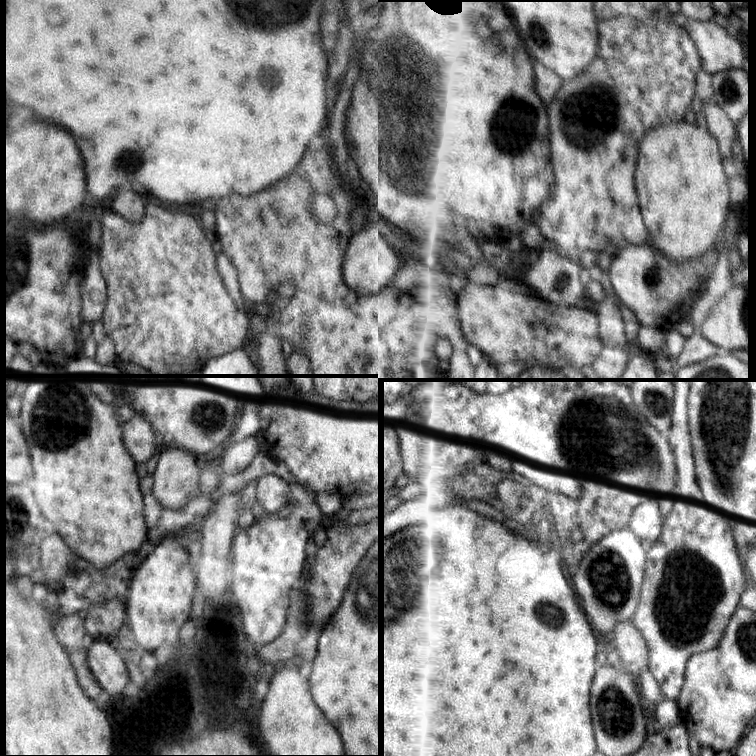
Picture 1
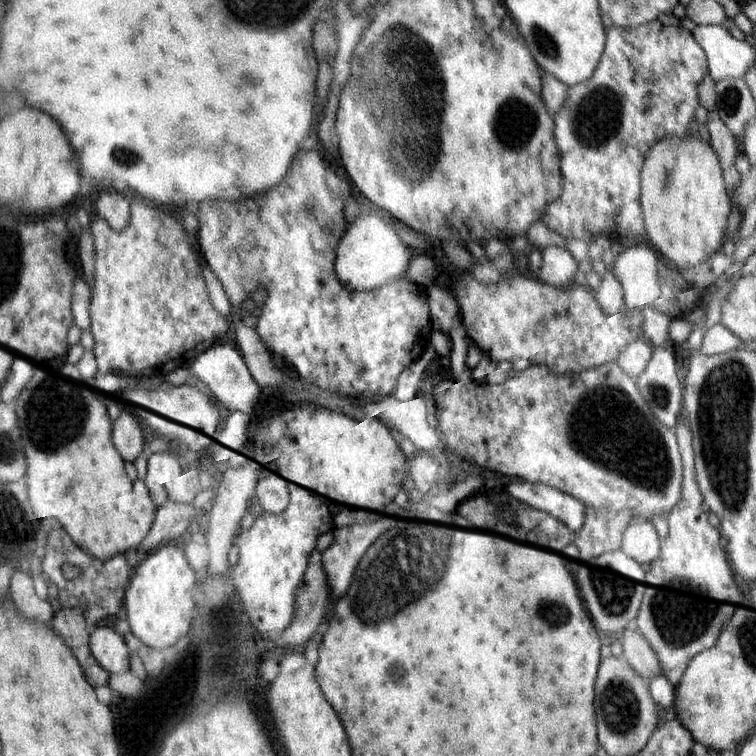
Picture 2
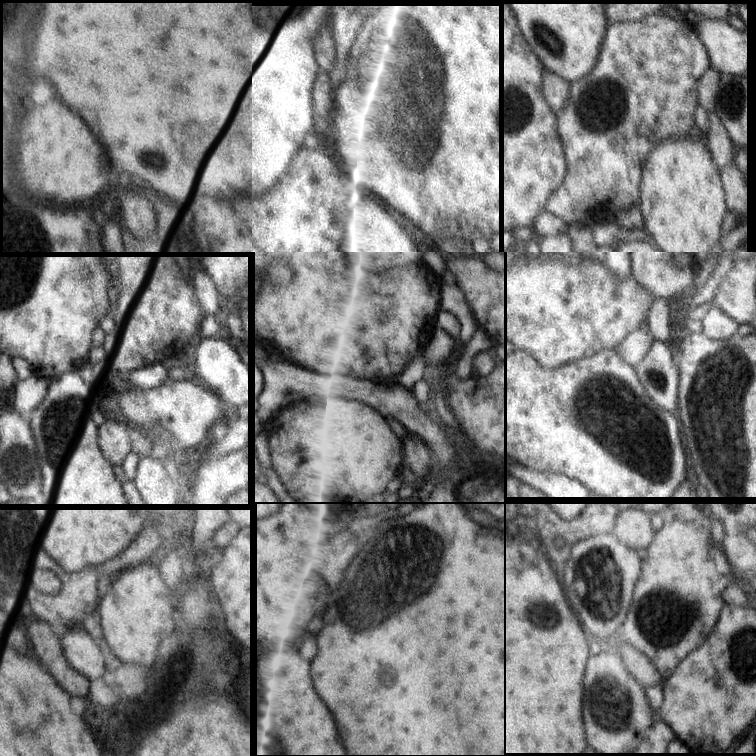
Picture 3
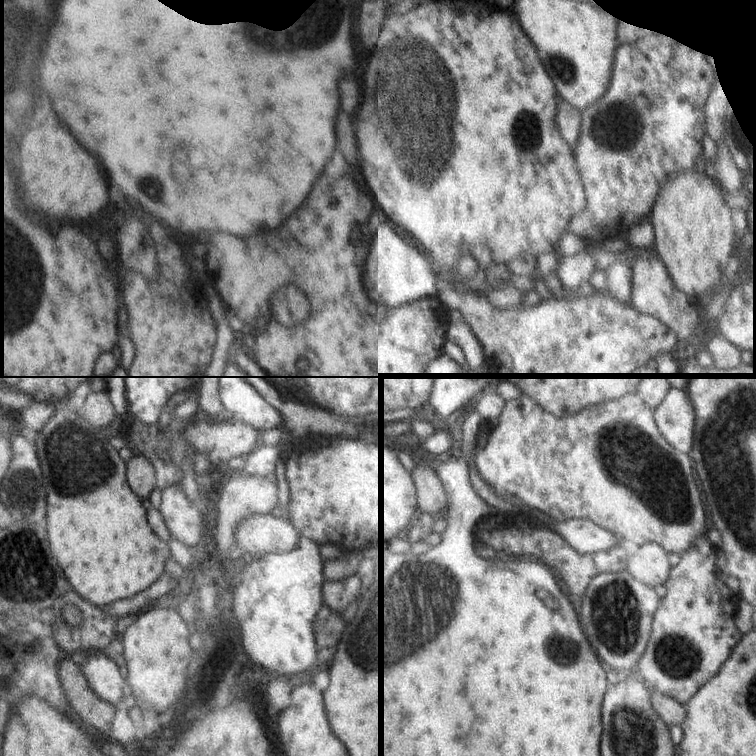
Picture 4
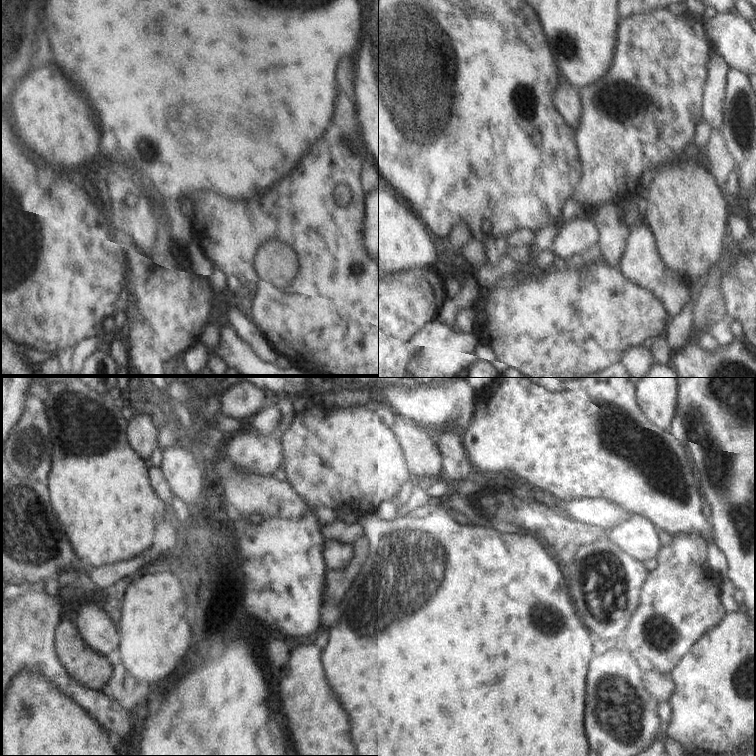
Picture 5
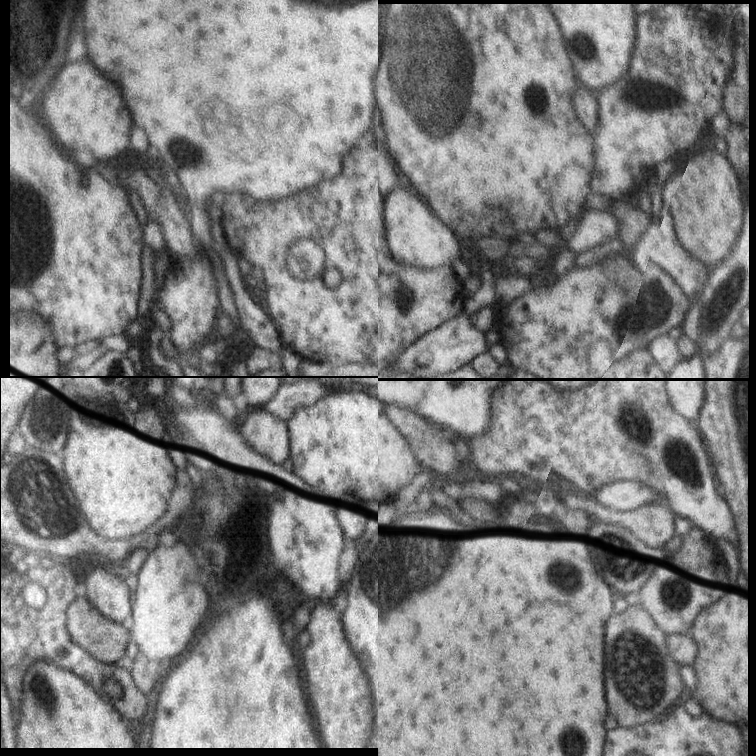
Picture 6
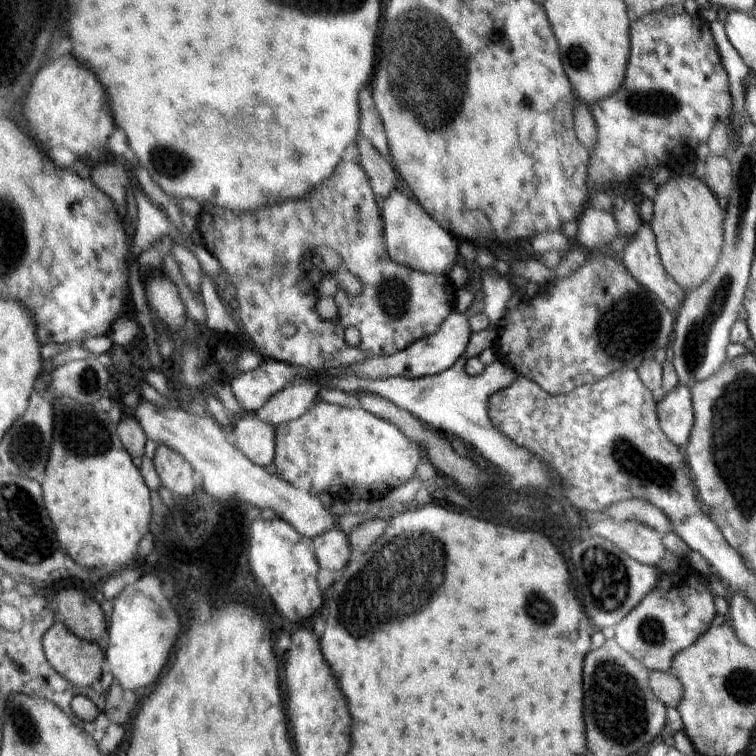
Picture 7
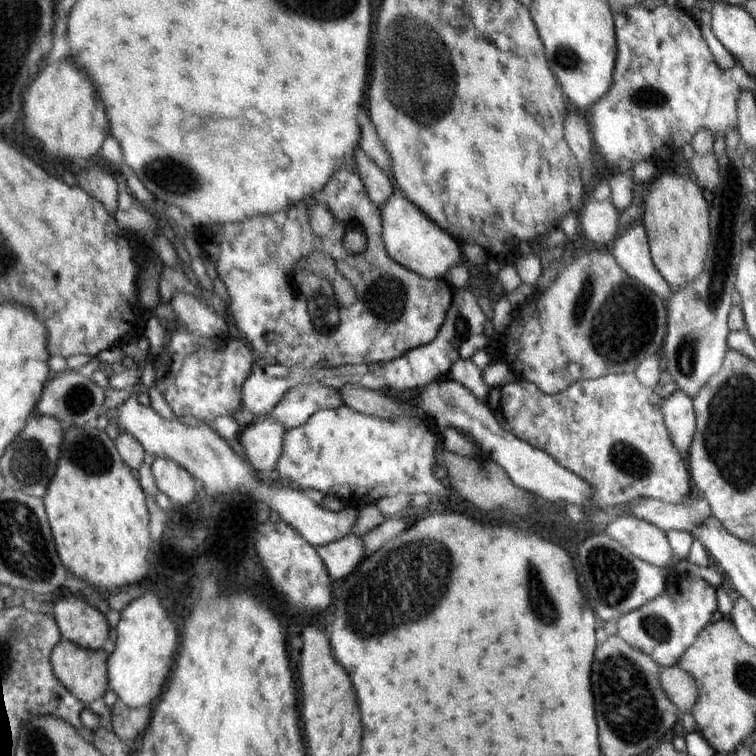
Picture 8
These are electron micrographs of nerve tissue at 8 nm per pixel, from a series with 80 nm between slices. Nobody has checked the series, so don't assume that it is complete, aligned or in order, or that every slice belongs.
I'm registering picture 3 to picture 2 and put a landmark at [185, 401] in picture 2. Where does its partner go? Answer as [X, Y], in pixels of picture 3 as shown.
[180, 393]

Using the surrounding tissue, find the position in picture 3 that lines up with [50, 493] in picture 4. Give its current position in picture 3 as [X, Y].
[50, 466]

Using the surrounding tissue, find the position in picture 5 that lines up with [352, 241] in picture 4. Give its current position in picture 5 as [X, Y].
[341, 203]

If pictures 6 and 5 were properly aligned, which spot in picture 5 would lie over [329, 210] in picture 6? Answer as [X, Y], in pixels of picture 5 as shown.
[299, 212]

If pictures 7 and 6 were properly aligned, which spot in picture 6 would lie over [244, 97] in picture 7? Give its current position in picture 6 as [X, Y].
[268, 88]

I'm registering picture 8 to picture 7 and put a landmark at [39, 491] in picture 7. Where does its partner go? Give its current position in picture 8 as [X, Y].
[41, 507]

